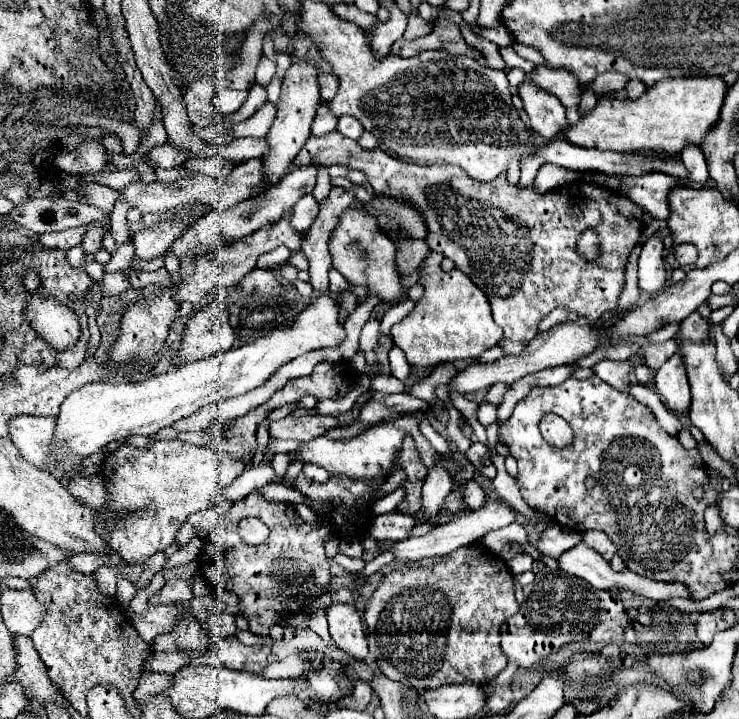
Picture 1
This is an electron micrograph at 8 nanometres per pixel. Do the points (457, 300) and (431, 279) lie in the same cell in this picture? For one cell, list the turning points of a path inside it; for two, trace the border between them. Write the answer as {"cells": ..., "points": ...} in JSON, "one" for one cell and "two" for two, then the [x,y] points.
{"cells":"one","points":[[438,294]]}

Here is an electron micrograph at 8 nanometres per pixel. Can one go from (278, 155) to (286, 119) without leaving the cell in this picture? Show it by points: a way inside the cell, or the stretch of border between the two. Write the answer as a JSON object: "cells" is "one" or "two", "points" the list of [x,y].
{"cells":"one","points":[[287,137]]}

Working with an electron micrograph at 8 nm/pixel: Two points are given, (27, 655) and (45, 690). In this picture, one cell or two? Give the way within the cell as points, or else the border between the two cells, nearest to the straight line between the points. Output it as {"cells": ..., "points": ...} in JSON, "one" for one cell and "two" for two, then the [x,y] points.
{"cells":"one","points":[[37,673]]}

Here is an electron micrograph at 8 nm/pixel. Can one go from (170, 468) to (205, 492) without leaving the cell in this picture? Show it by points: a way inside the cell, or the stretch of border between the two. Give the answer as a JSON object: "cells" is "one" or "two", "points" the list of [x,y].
{"cells":"one","points":[[191,475]]}

